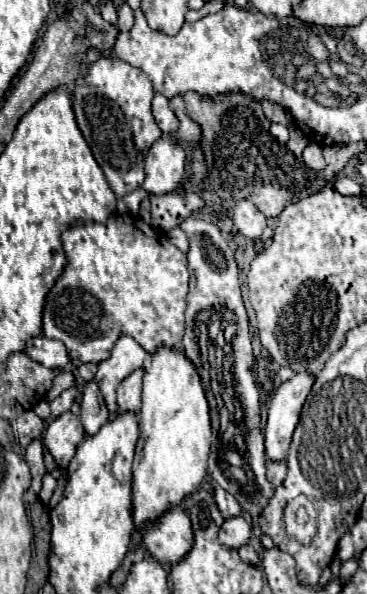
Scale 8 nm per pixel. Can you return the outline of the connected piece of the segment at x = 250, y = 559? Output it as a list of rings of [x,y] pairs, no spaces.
[[[244,545],[244,547],[241,547],[238,550],[238,553],[241,560],[247,564],[257,566],[260,561],[258,553],[254,551],[249,545]]]

